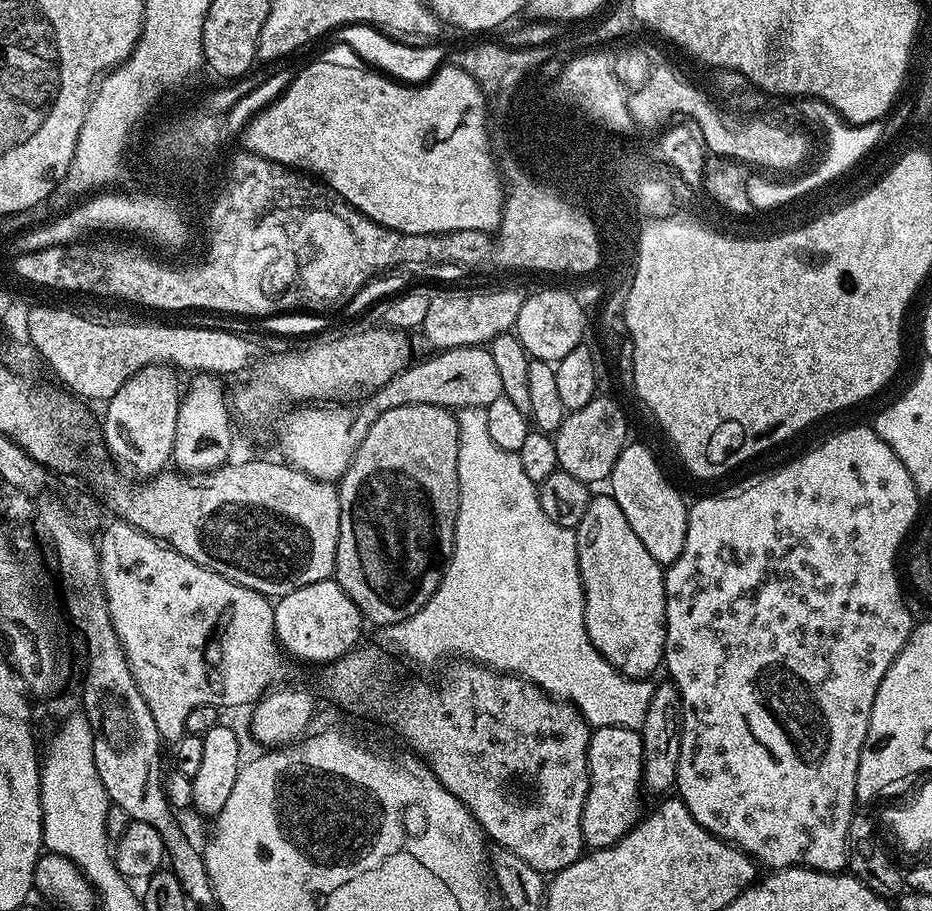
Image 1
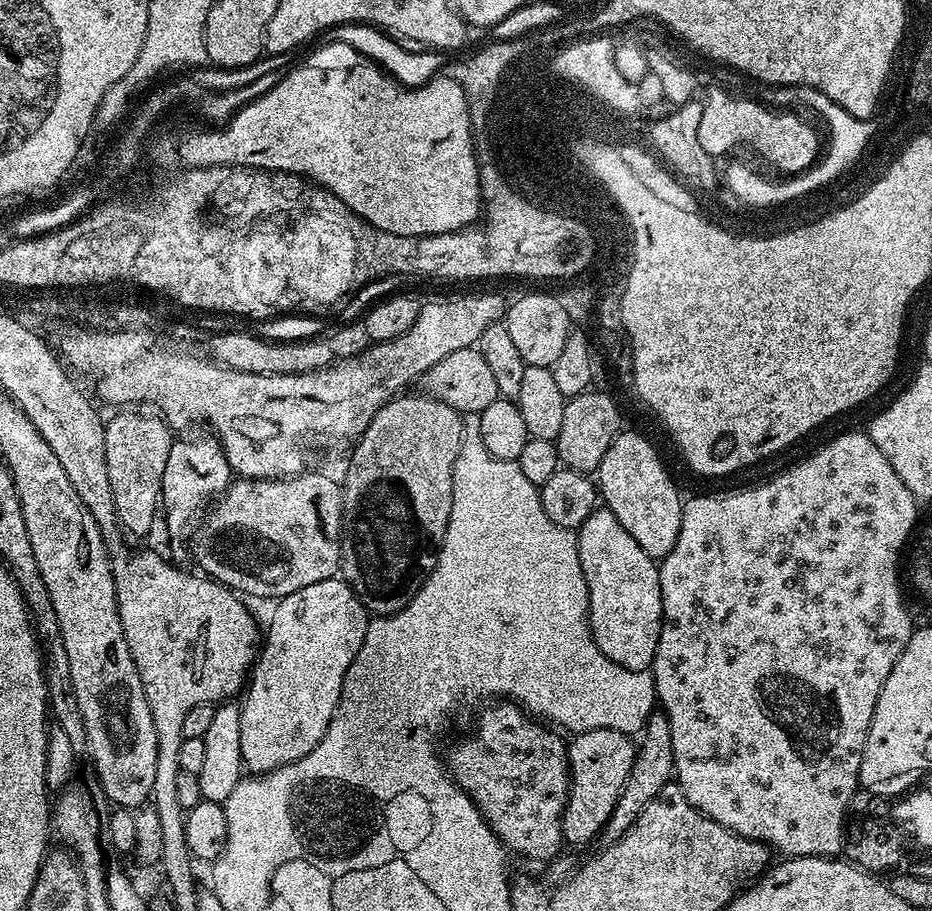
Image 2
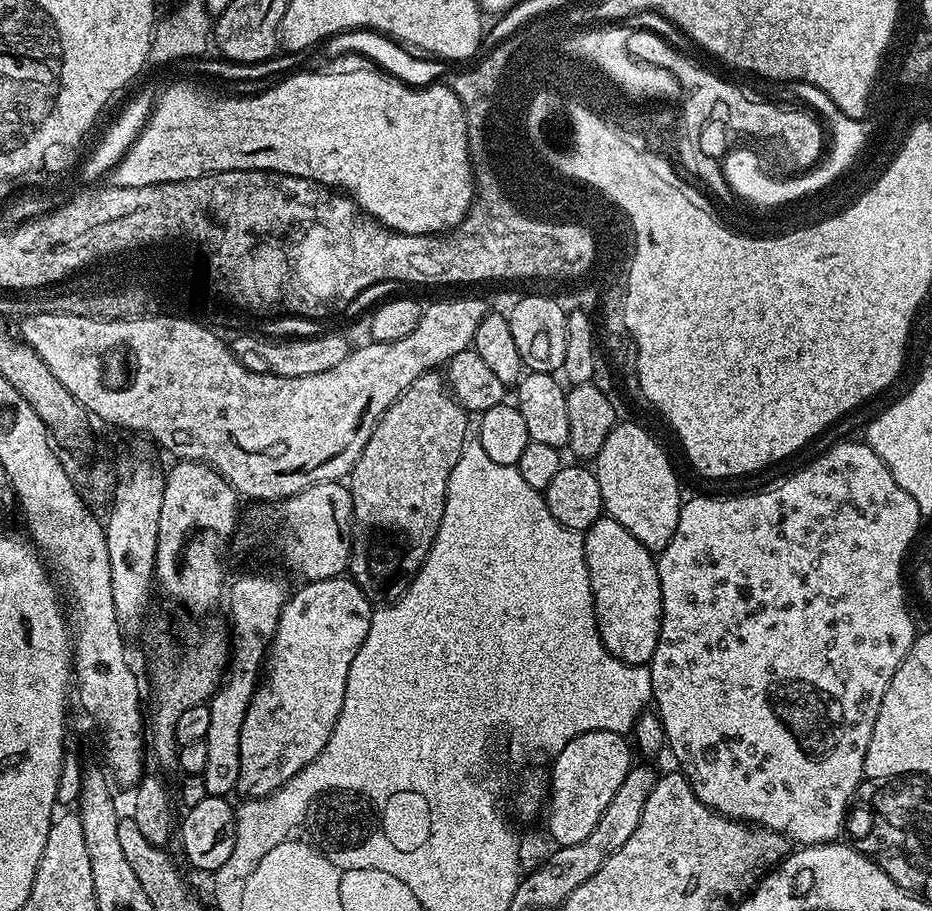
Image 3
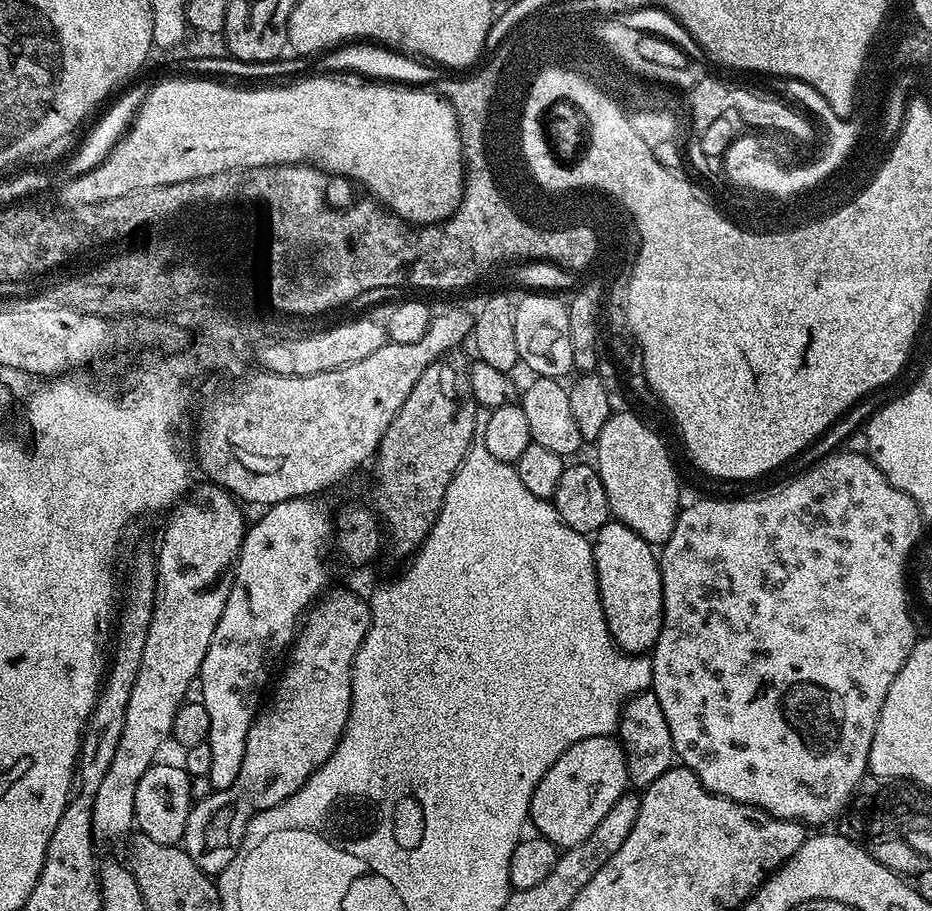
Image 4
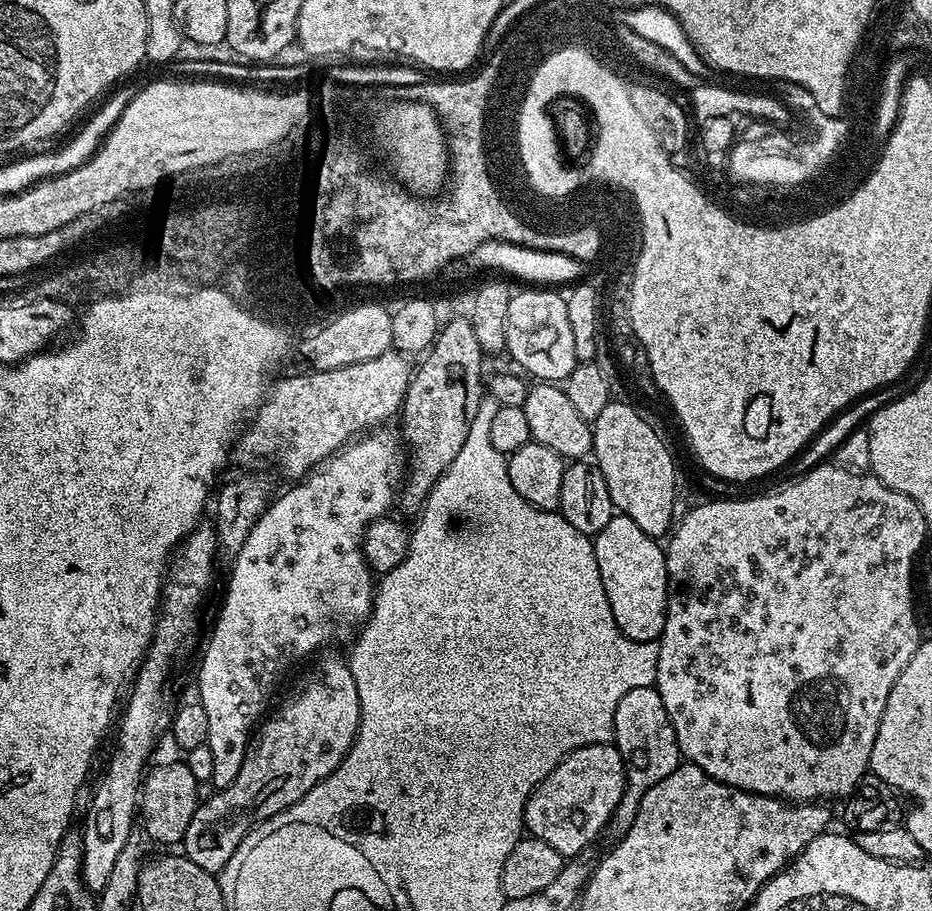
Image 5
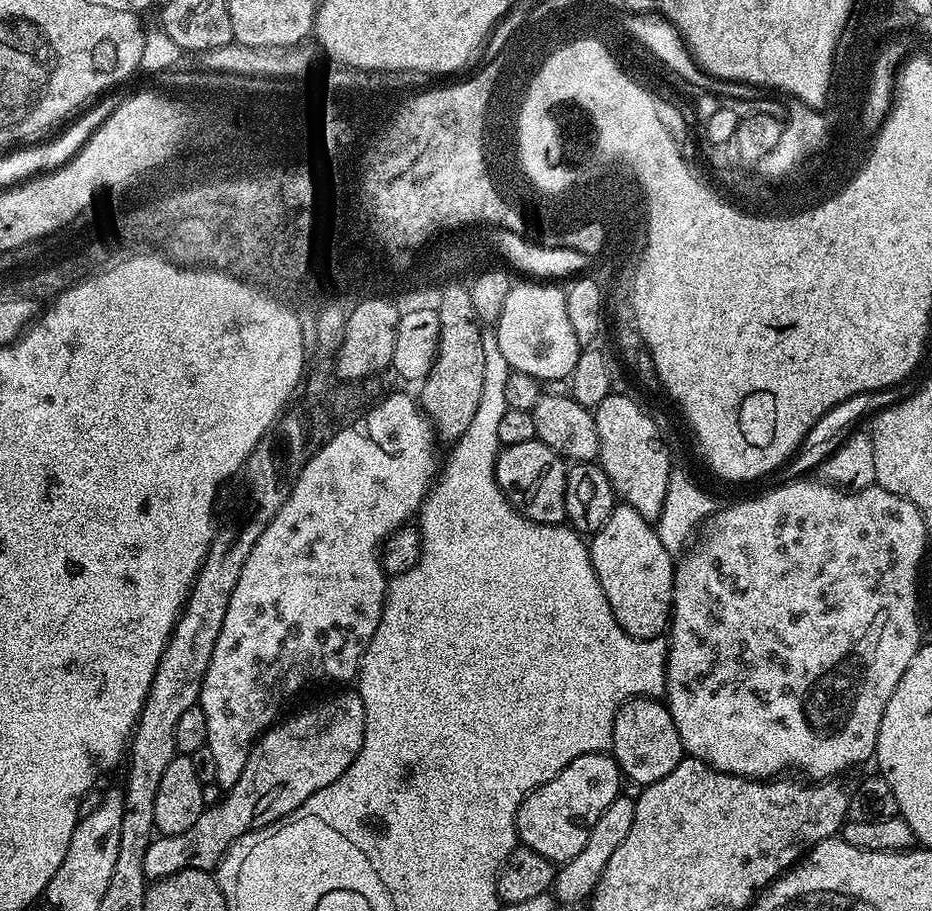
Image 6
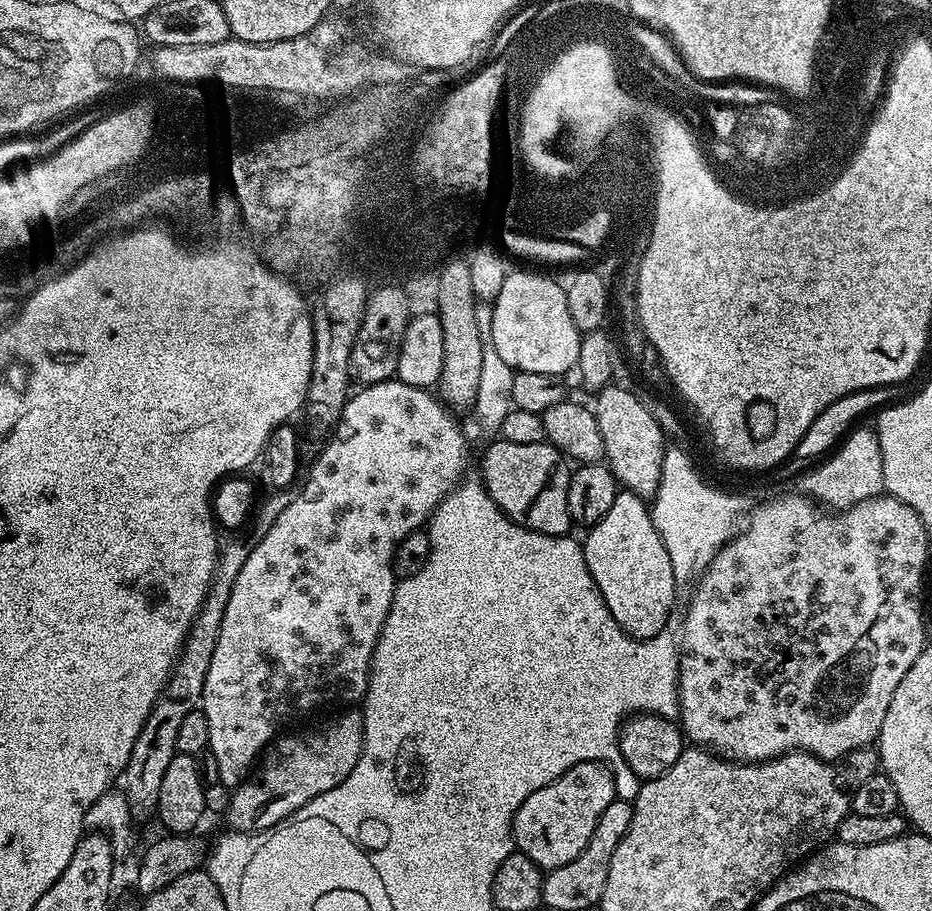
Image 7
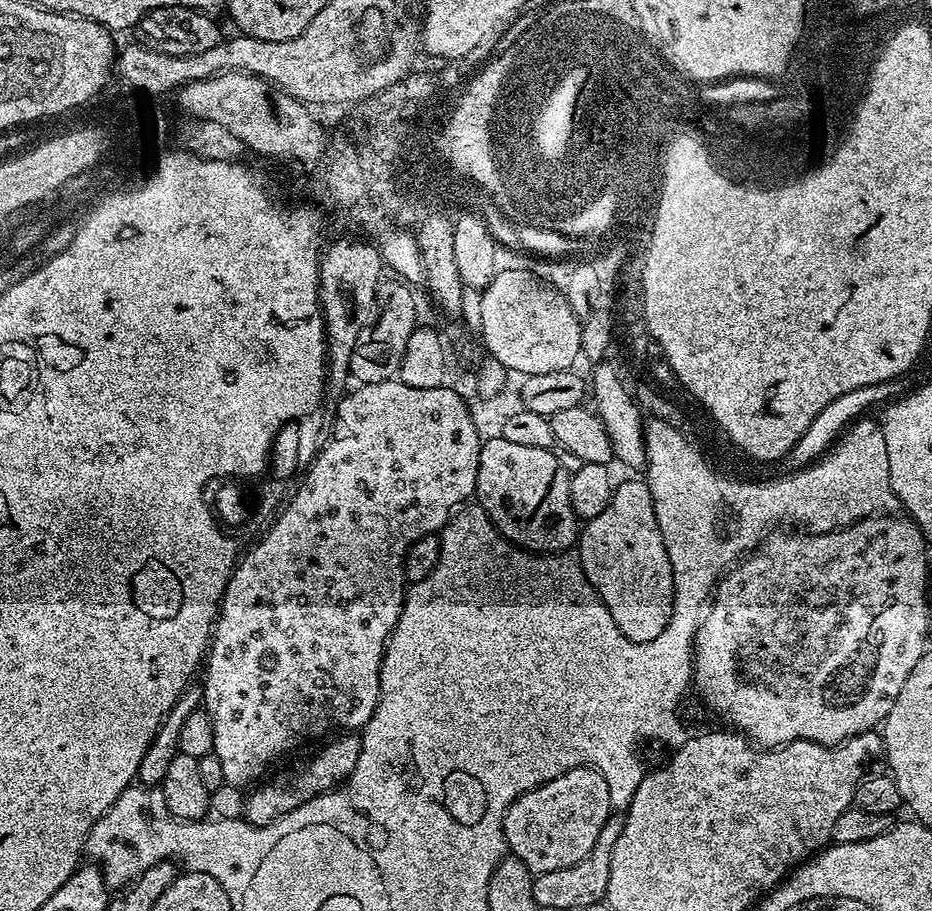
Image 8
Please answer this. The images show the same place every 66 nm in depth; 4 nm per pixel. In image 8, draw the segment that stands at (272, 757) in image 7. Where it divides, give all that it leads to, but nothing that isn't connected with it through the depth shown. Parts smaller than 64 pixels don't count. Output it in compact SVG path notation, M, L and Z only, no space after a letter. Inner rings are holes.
M340 734L329 739L325 748L320 748L304 764L304 769L293 778L292 784L284 784L281 788L275 788L272 784L261 783L257 792L247 793L243 819L247 820L254 828L261 828L270 822L274 822L282 814L294 810L307 800L315 796L323 796L325 792L344 783L348 775L358 766L358 754L360 753L360 736L356 734ZM340 736L340 737L339 737ZM336 739L337 740L332 740ZM332 740L332 741L331 741ZM264 784L264 785L263 785Z

